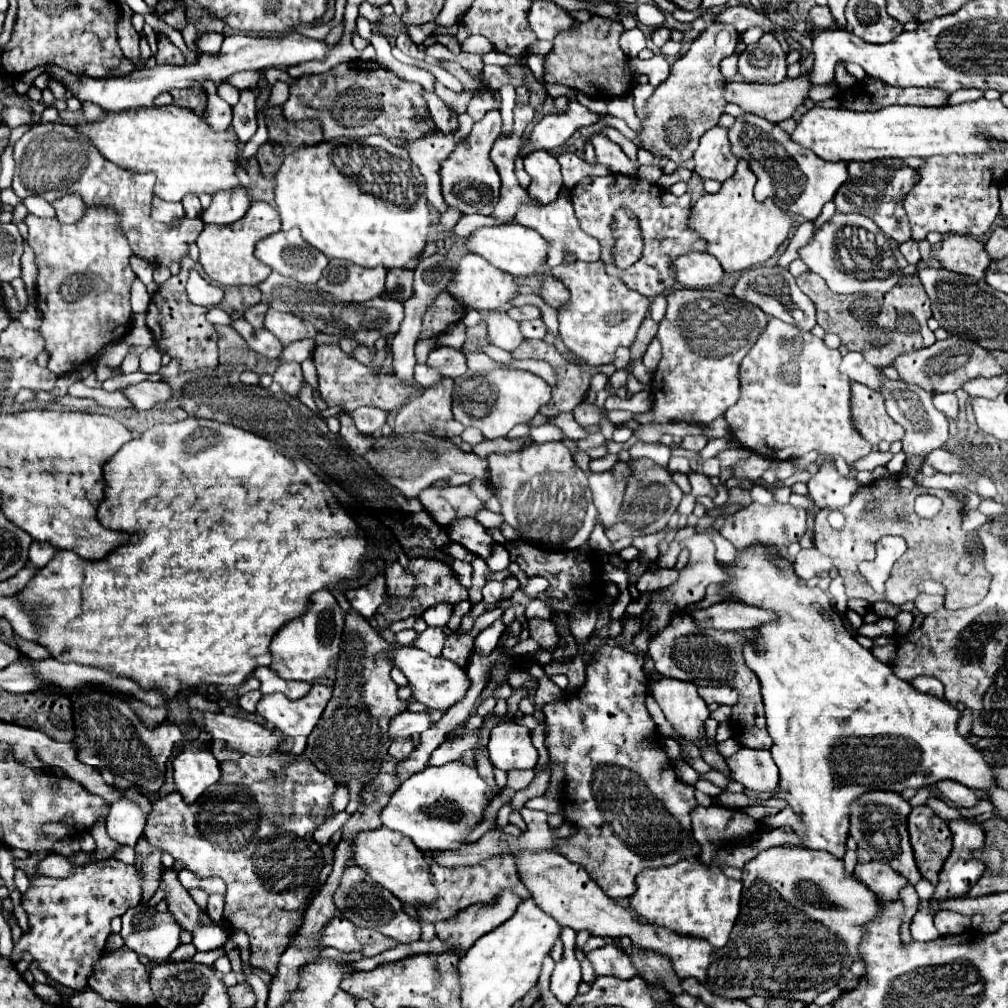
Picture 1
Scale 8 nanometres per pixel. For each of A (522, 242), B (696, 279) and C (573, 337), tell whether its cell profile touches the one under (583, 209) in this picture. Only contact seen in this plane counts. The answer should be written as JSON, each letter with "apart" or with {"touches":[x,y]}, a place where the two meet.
{"A":"apart","B":{"touches":[679,257]},"C":{"touches":[622,280]}}

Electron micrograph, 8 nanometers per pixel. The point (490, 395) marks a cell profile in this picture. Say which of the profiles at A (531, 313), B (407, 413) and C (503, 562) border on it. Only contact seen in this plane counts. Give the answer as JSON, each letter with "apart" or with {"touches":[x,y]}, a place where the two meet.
{"A":"apart","B":{"touches":[451,406]},"C":"apart"}

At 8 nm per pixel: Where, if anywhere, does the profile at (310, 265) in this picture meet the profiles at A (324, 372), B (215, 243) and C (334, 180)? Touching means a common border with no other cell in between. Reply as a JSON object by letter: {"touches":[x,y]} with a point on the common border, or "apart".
{"A":"apart","B":{"touches":[259,259]},"C":{"touches":[309,243]}}

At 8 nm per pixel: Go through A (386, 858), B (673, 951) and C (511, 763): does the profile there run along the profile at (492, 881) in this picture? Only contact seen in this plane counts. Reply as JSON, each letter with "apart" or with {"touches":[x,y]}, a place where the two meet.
{"A":{"touches":[434,887]},"B":{"touches":[520,876]},"C":"apart"}

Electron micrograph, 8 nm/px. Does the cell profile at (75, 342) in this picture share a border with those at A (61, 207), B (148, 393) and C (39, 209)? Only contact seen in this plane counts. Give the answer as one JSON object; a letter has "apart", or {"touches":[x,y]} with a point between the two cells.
{"A":{"touches":[71,223]},"B":"apart","C":{"touches":[41,216]}}

